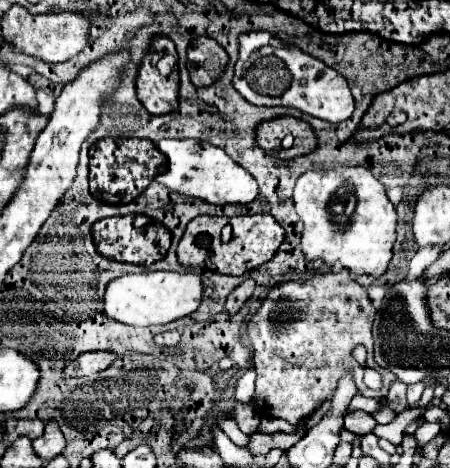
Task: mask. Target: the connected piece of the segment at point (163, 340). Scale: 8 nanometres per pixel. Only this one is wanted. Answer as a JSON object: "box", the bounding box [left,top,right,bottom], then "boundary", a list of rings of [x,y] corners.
{"box":[154,330,180,346],"boundary":[[[170,330],[170,332],[158,334],[154,342],[156,342],[158,346],[176,346],[176,344],[180,342],[180,334],[178,334],[178,330]]]}

